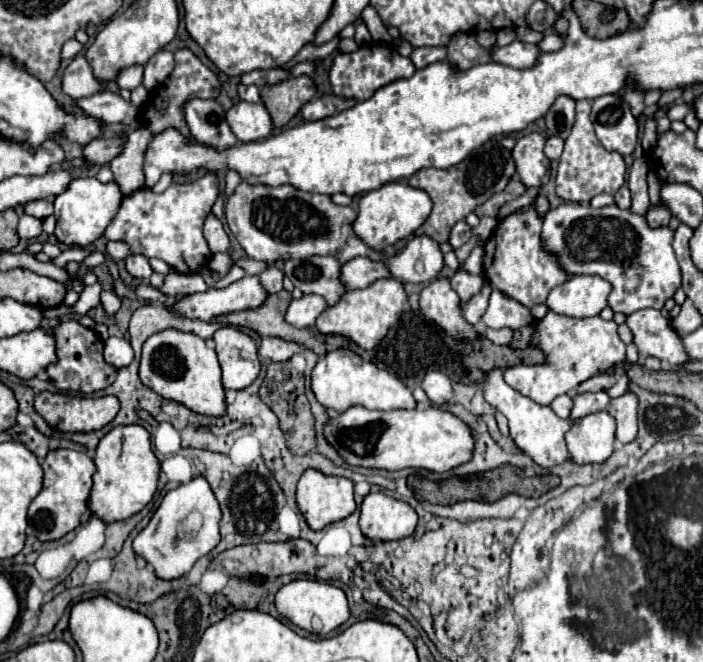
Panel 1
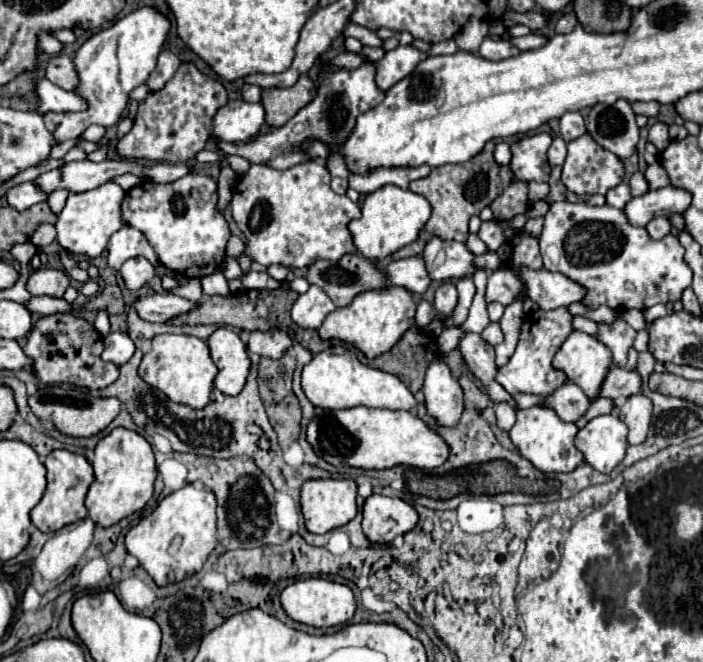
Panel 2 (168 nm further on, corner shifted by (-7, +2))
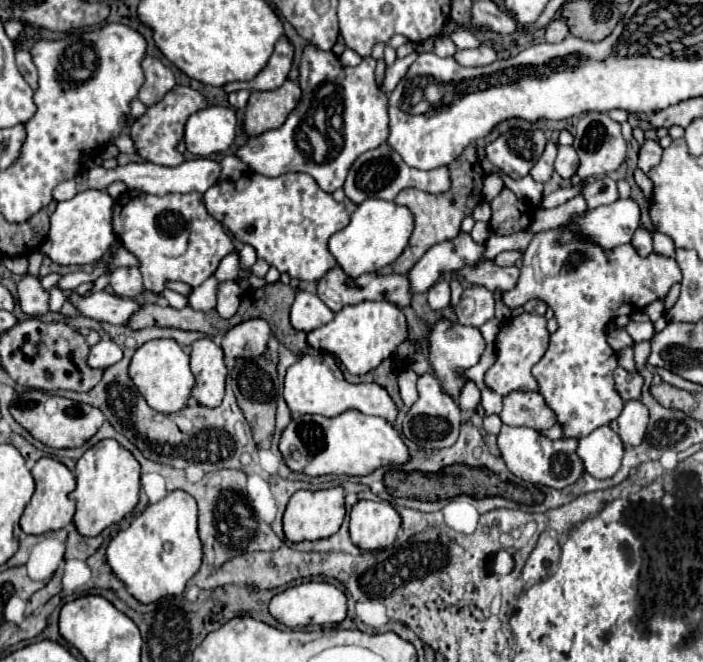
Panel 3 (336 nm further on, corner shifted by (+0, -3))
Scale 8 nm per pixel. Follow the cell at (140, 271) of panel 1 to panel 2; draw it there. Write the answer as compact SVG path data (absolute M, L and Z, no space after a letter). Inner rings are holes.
M137 256L137 258L129 258L121 266L119 272L121 272L121 276L125 280L125 286L129 290L139 290L143 284L147 284L155 276L155 266L147 258Z

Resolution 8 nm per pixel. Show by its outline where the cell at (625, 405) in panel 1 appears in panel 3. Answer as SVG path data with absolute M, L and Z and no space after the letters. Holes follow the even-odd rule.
M628 401L612 427L626 447L640 445L648 427L648 409L640 401Z

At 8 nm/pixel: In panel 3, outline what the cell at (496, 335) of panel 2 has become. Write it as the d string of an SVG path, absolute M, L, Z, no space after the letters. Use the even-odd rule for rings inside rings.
M440 317L430 327L426 341L428 341L428 363L432 369L432 375L436 375L436 379L440 379L440 387L446 395L450 395L452 399L458 399L462 387L468 381L464 371L474 367L480 361L480 355L486 347L482 333L476 327L466 327L460 323L448 323L446 317Z

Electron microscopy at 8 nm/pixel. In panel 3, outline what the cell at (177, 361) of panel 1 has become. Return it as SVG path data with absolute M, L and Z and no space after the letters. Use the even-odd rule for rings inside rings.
M152 339L136 349L130 361L130 379L154 411L176 413L186 407L190 389L194 387L190 355L174 339Z

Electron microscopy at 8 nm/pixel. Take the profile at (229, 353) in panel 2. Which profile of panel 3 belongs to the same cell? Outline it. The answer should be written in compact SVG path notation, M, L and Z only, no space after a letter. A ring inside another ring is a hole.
M208 337L198 339L190 347L190 367L196 379L190 395L204 407L218 407L222 403L226 383L222 349Z

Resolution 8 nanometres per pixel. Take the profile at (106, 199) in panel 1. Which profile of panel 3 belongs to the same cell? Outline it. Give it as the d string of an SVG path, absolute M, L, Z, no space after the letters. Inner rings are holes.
M86 189L68 201L60 201L50 217L50 231L40 251L58 265L98 263L116 241L112 231L112 205L114 199L106 191L96 189Z

